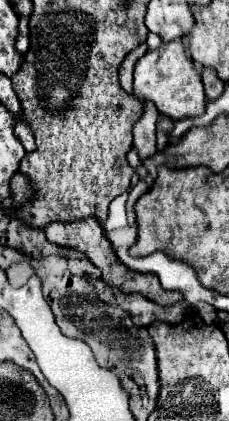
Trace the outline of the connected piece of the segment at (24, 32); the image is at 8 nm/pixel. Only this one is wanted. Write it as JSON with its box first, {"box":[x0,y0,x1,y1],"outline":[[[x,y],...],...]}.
{"box":[16,17,30,53],"outline":[[[22,17],[20,19],[20,35],[18,35],[18,41],[16,41],[16,49],[20,53],[26,53],[28,51],[28,45],[30,45],[30,39],[28,39],[28,19]]]}

